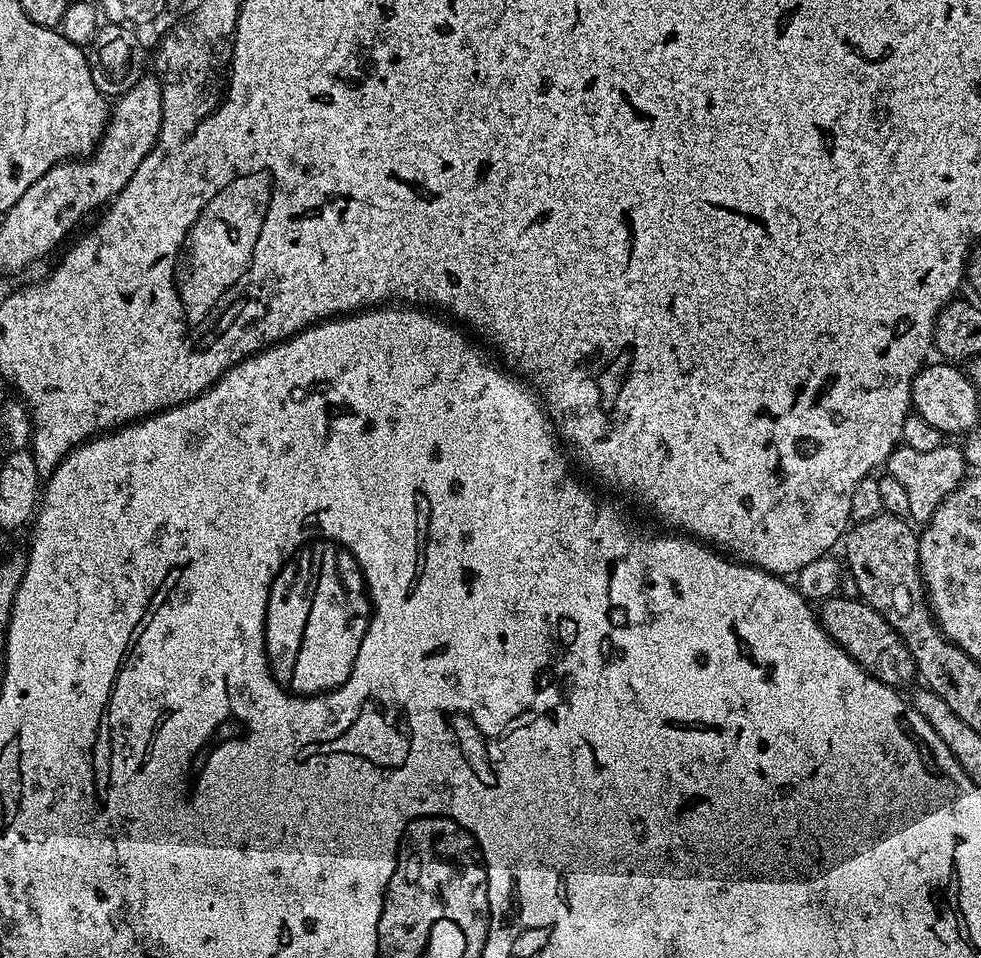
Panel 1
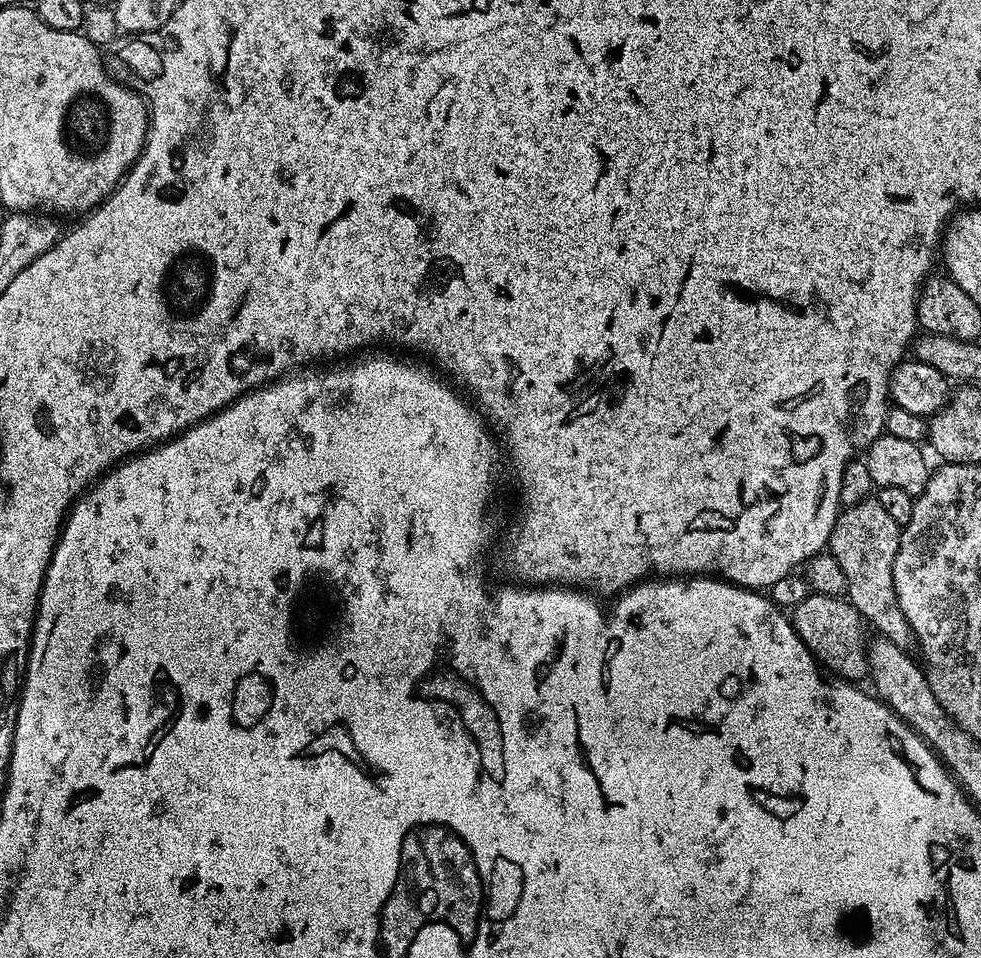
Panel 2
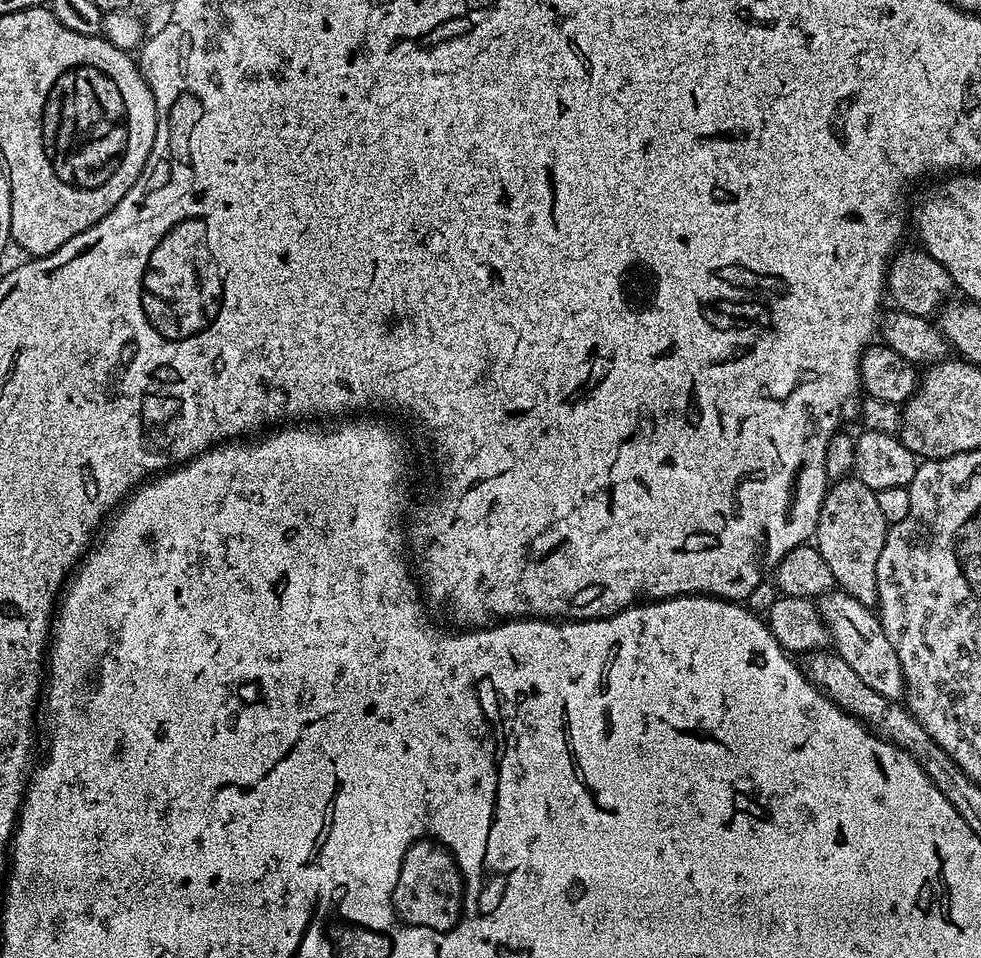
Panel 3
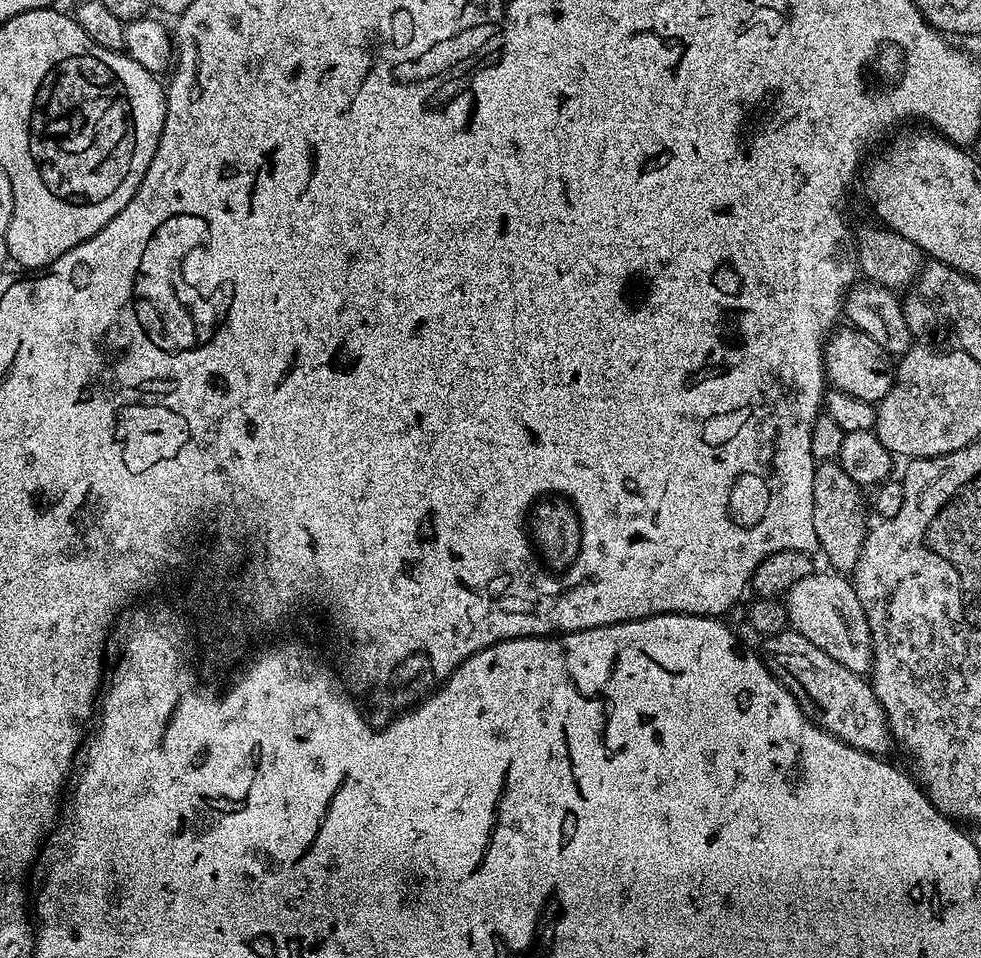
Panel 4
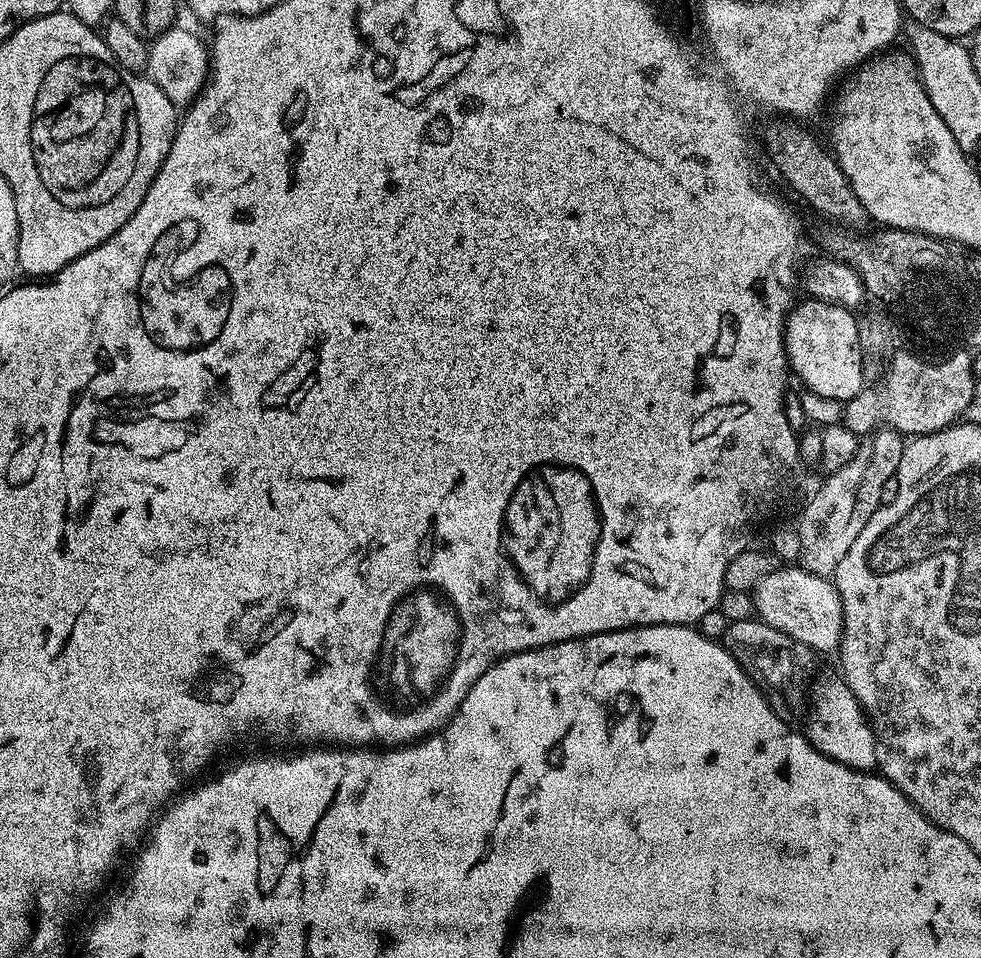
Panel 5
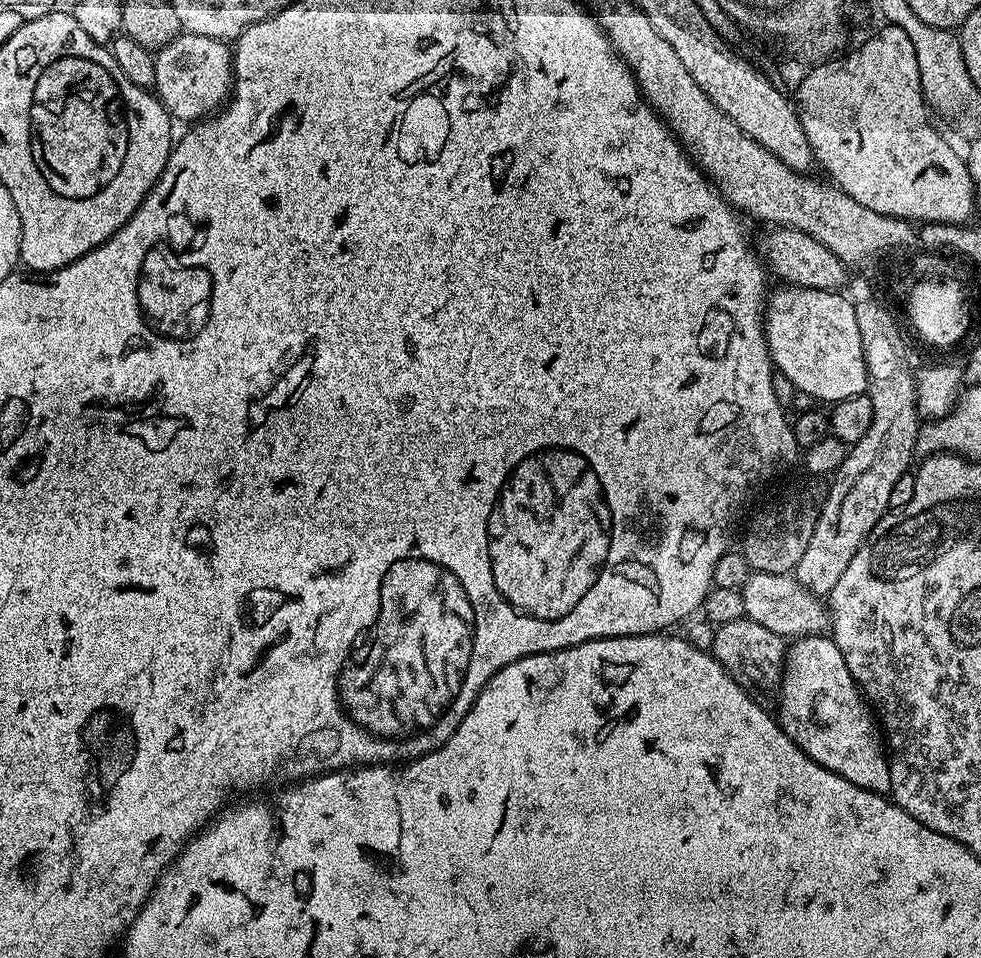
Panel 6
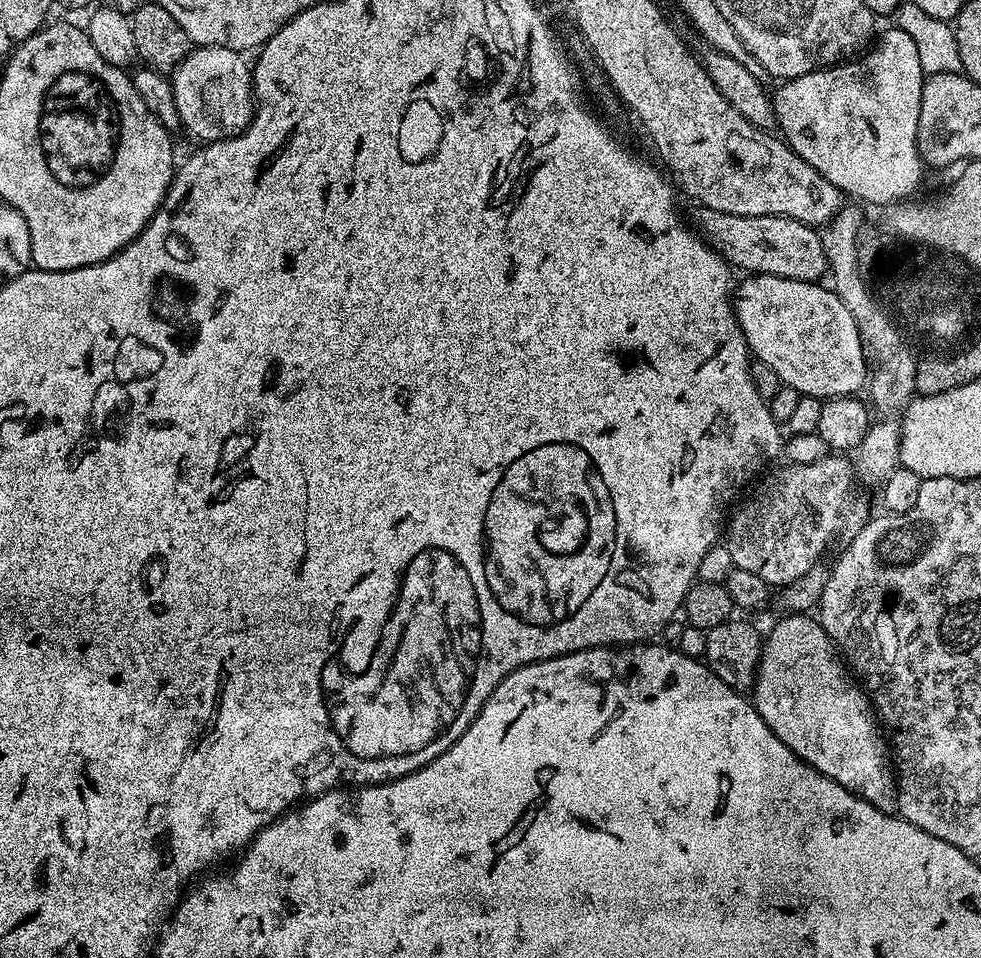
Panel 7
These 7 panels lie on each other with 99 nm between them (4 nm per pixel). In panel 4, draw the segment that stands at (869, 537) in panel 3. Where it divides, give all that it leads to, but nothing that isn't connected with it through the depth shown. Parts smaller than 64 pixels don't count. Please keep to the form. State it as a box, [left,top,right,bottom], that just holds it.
[814,460,869,574]

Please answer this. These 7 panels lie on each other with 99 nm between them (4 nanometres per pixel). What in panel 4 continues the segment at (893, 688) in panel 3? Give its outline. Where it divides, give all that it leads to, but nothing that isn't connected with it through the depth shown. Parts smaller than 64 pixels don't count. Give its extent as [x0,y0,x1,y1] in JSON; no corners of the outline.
[786,570,872,674]

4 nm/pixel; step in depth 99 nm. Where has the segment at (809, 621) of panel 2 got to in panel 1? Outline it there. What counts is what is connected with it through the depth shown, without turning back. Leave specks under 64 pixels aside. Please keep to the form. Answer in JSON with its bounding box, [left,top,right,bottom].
[818,597,917,688]

